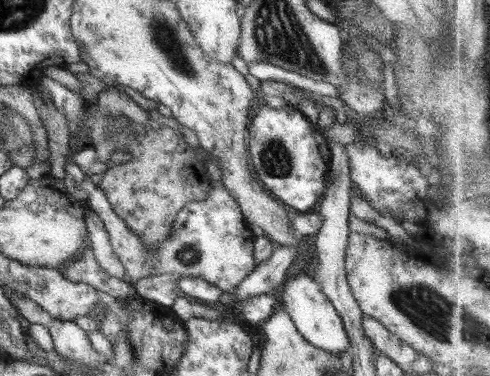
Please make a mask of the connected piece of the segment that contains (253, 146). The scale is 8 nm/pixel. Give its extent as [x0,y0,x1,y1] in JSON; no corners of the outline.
[248,100,331,212]

